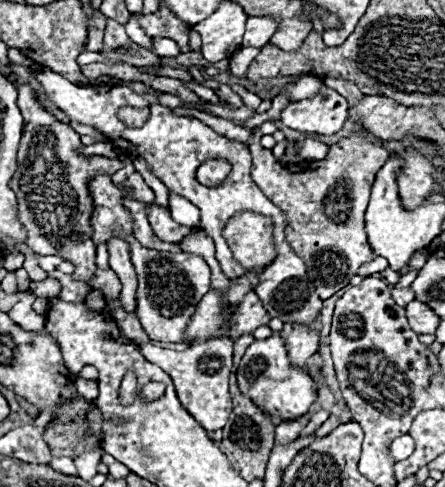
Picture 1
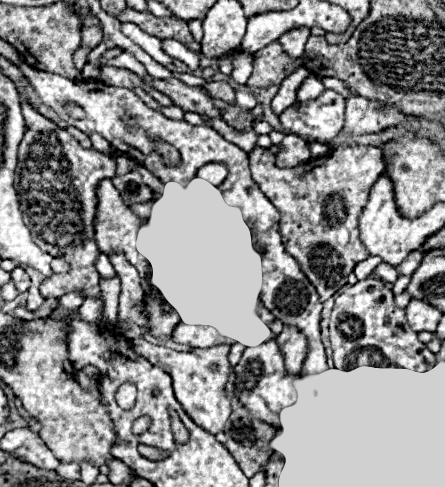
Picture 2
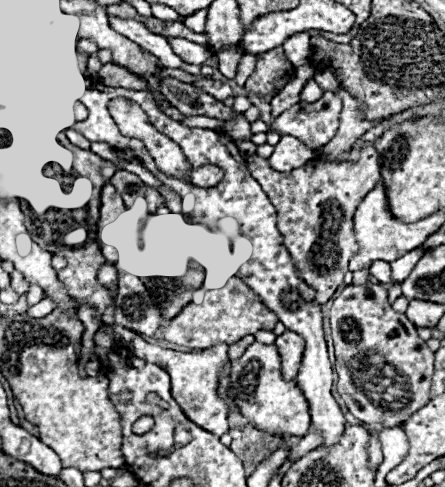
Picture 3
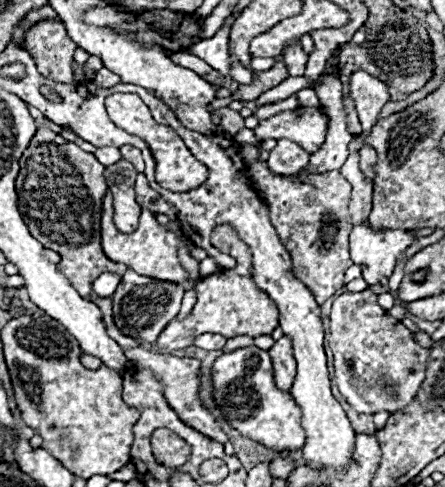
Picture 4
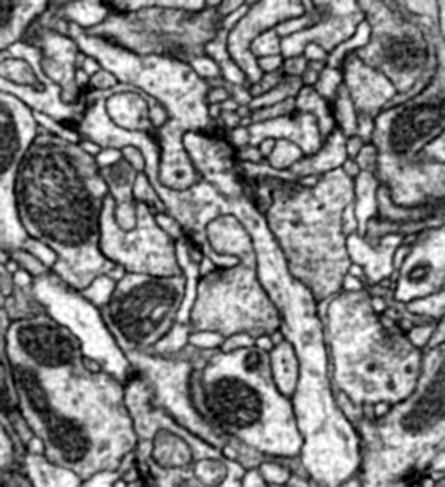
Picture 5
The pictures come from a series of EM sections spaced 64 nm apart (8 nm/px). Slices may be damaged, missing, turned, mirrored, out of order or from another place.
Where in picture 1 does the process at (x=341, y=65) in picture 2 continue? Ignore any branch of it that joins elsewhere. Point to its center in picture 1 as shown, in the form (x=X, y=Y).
(x=400, y=49)

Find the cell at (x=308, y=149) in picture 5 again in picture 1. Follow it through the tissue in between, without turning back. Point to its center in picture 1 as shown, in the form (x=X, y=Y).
(x=325, y=114)

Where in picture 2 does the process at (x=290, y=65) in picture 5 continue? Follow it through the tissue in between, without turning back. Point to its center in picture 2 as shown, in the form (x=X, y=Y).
(x=294, y=42)

